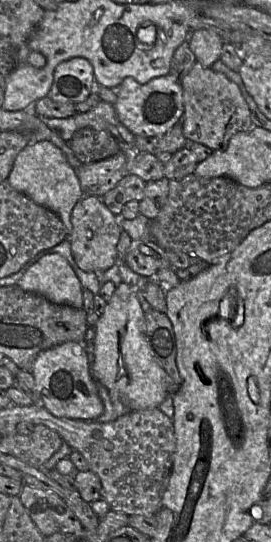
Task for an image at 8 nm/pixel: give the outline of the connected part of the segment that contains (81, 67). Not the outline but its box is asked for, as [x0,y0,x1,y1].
[48,57,96,103]

